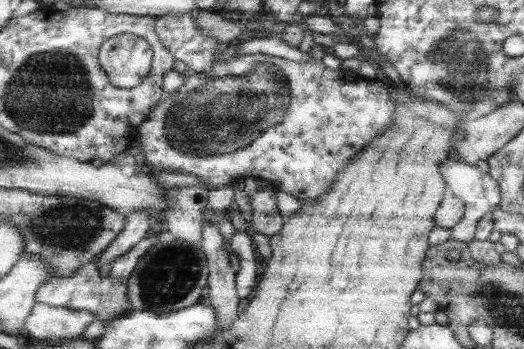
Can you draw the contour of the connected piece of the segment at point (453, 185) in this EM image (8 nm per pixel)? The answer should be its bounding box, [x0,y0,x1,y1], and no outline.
[439,159,501,243]

